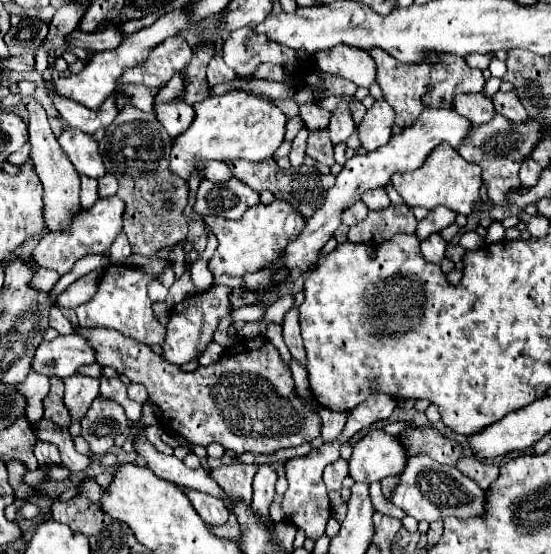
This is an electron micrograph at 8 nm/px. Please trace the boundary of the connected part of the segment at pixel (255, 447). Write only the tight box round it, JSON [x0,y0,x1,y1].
[75,326,321,454]

